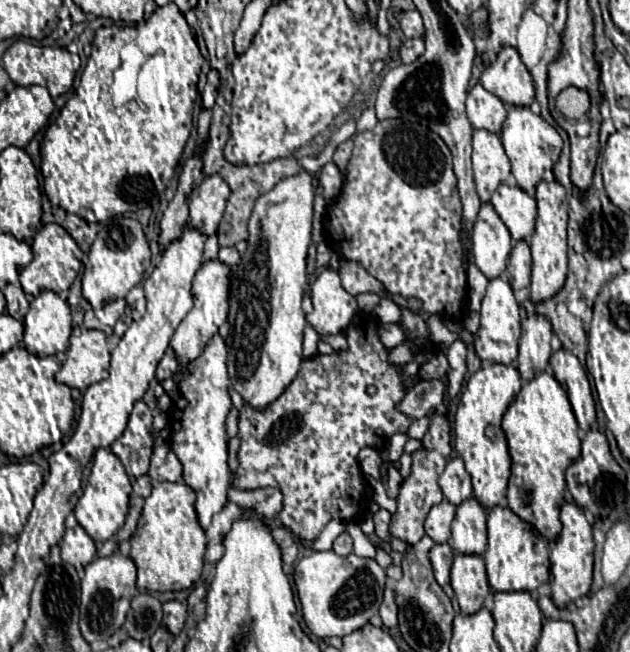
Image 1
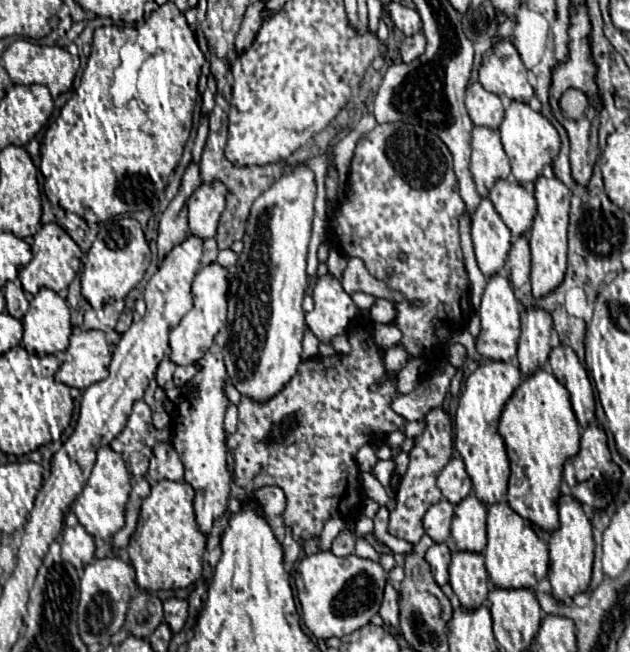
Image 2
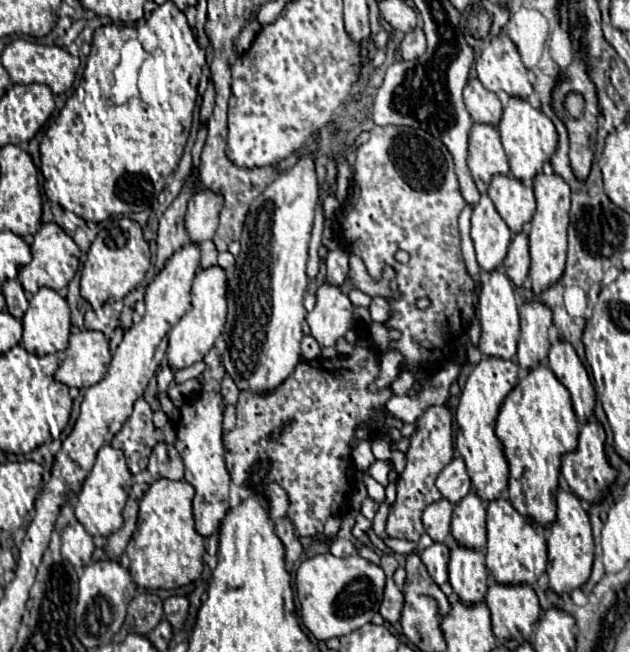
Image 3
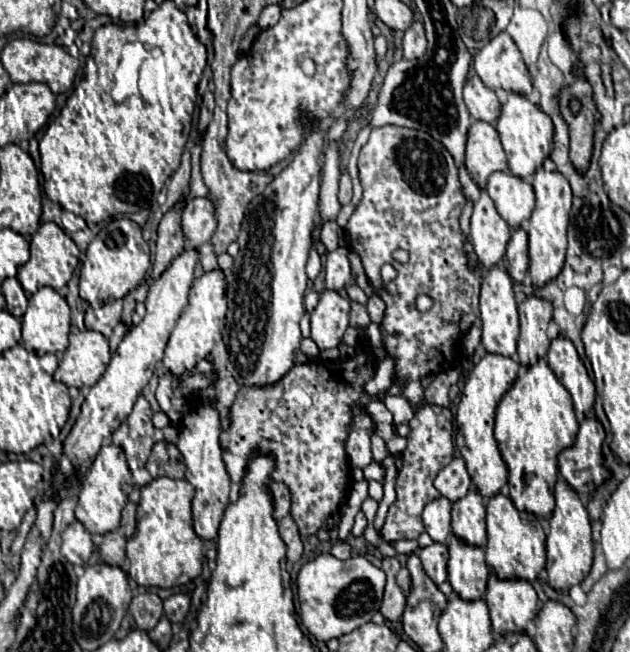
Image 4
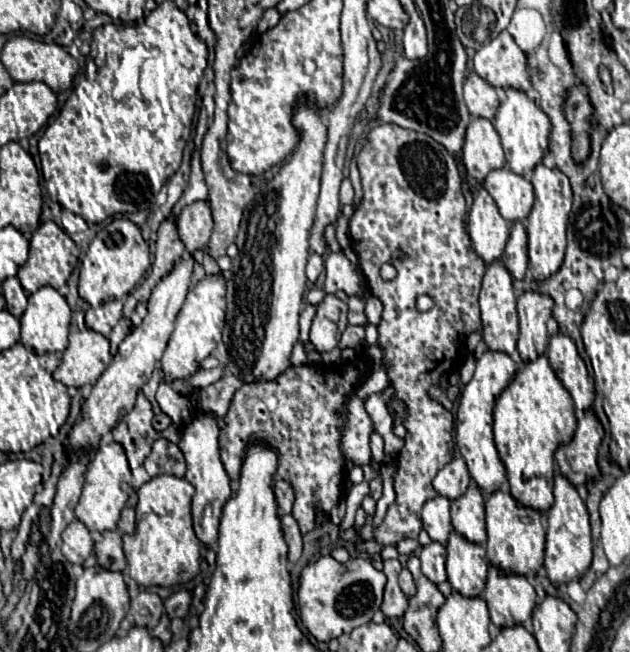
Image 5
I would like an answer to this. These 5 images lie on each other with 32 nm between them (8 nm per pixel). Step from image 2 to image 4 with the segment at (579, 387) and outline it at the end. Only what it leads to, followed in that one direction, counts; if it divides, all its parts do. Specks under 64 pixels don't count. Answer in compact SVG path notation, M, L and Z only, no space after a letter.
M564 336L554 338L548 348L548 364L572 394L578 416L586 416L594 404L594 382L590 380L574 344Z

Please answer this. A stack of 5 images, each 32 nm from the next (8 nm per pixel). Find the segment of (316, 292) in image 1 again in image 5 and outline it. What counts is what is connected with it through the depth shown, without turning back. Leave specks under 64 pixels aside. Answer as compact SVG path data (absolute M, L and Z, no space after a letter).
M326 294L318 306L318 312L310 328L310 342L314 344L316 352L324 354L336 348L346 326L346 302L338 300L332 294Z

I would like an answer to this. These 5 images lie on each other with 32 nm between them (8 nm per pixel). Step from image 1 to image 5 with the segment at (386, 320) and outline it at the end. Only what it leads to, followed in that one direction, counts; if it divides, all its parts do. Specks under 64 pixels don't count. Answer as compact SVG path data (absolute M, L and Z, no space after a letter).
M370 296L370 298L366 300L364 314L366 314L368 324L378 324L378 322L380 322L380 314L382 314L382 304L380 304L380 300L376 300L374 296Z

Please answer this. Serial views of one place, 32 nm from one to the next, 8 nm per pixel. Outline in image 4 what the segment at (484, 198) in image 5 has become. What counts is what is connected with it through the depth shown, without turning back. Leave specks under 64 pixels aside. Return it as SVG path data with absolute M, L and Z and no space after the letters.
M482 190L470 218L470 242L482 268L490 268L502 260L510 232L512 228L498 214L488 192Z

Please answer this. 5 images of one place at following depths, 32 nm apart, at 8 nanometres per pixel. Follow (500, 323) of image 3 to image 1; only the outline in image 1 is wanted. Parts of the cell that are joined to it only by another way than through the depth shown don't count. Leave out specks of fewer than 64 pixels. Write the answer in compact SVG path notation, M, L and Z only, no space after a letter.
M492 278L480 310L480 332L474 336L474 348L480 360L496 364L512 364L518 356L520 340L520 312L510 284L504 278Z

